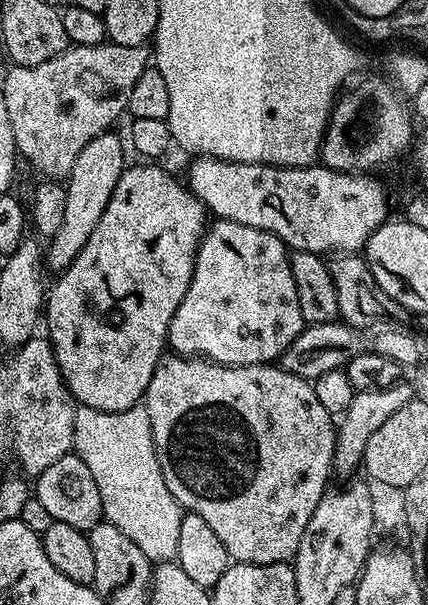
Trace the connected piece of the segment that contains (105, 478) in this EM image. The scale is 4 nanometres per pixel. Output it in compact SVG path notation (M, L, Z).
M137 404L122 412L102 412L77 405L72 450L90 468L90 476L98 484L106 521L138 544L153 564L173 561L185 511L174 500L170 488L166 488L144 405Z

